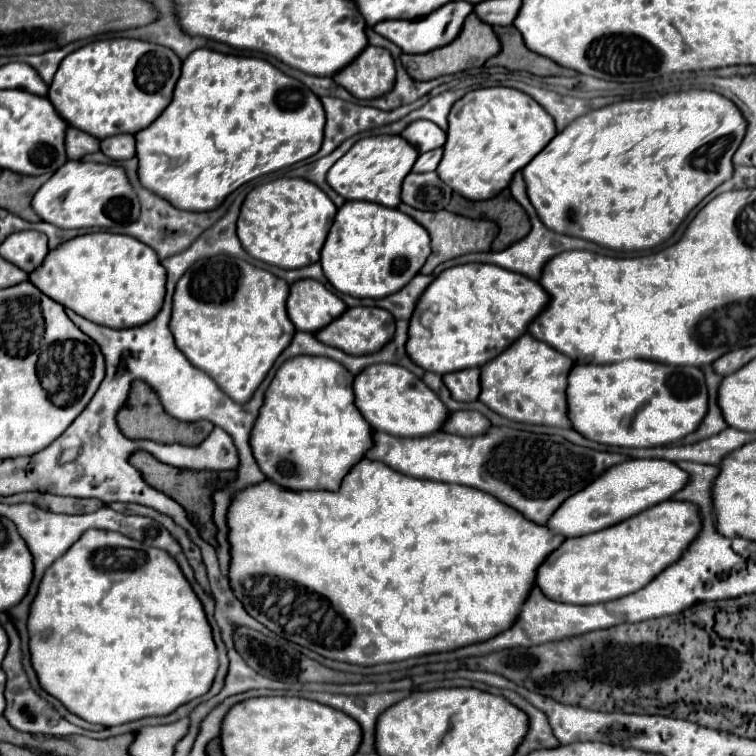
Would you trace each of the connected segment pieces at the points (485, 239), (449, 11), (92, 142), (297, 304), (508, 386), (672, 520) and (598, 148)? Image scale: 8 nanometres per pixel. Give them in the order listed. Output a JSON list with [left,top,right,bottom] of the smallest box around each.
[[399,205,499,275],[373,1,473,53],[65,127,99,159],[287,279,345,333],[479,333,573,429],[535,501,701,603],[523,89,747,251]]

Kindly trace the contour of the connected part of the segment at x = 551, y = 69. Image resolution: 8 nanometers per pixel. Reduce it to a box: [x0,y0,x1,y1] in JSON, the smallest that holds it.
[489,25,577,77]

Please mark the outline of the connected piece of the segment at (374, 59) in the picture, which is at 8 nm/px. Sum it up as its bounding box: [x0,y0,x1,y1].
[335,45,395,99]

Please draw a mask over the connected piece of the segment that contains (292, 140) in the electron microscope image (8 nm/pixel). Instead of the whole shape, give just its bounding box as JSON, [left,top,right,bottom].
[135,49,323,211]

